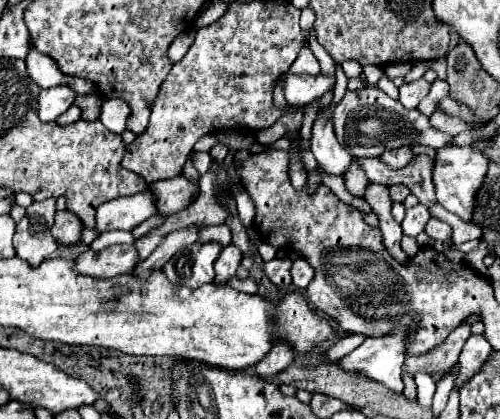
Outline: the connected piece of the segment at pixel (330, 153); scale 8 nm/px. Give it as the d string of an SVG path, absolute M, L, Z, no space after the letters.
M328 103L318 111L318 117L312 125L310 149L318 161L318 165L334 175L344 175L352 163L352 155L340 147L332 129L332 113L334 105Z

